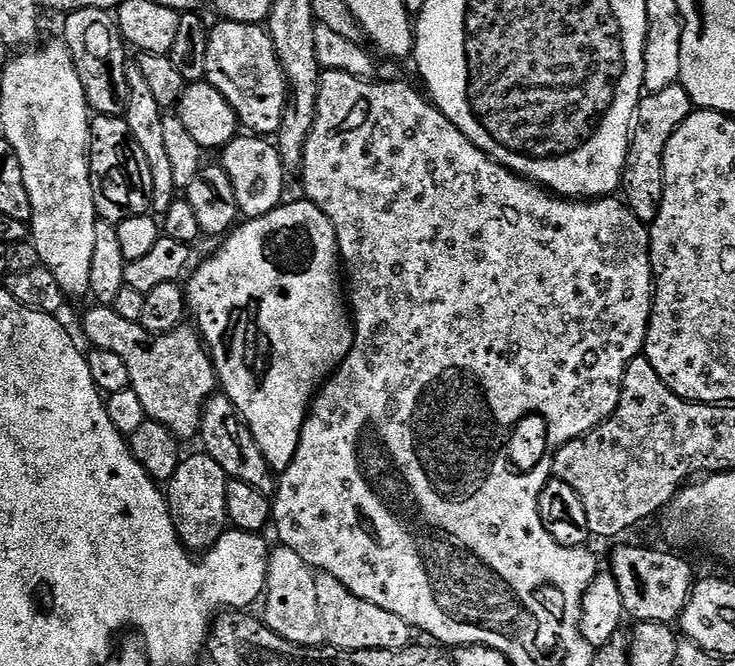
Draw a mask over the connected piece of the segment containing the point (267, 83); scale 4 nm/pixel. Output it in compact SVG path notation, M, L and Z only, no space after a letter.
M221 19L211 25L208 37L210 50L206 54L207 83L221 92L236 111L237 121L249 133L272 138L279 133L284 111L288 105L288 79L284 76L268 36L267 27L259 24L239 24Z

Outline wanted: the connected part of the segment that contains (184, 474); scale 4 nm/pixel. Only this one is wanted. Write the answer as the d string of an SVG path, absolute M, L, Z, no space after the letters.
M198 452L181 459L174 478L168 481L166 486L168 509L171 511L171 518L181 542L190 552L202 554L211 549L218 538L224 535L229 525L226 510L229 479L214 458L210 458L205 452Z

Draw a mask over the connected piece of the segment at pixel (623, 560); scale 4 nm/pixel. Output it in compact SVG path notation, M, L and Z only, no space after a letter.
M624 544L613 550L610 571L614 582L618 582L618 591L622 593L624 611L631 619L633 616L633 621L669 626L679 621L694 583L692 568L682 557L672 552L659 552L656 548Z

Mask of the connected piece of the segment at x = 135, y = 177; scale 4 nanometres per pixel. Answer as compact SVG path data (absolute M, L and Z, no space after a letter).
M96 116L92 120L92 185L94 206L99 219L120 224L126 218L146 216L153 211L154 174L146 153L138 146L138 138L130 130L127 119L122 116Z

